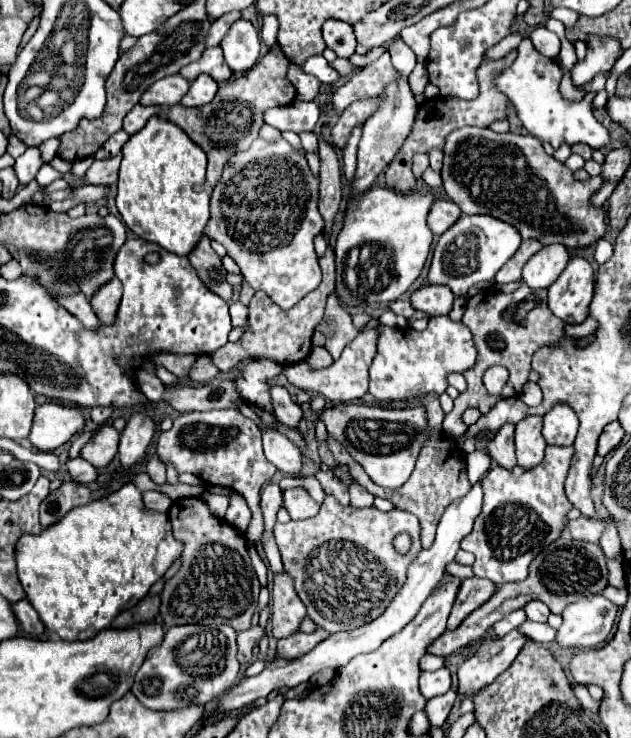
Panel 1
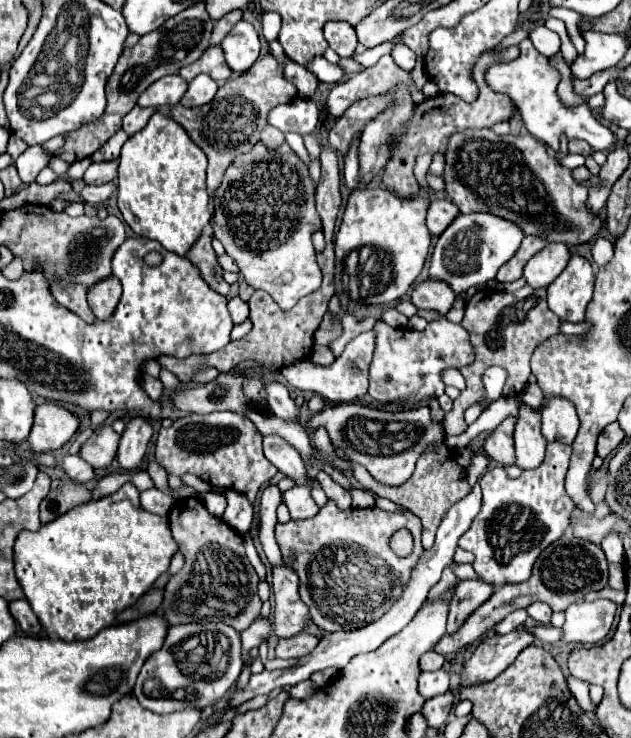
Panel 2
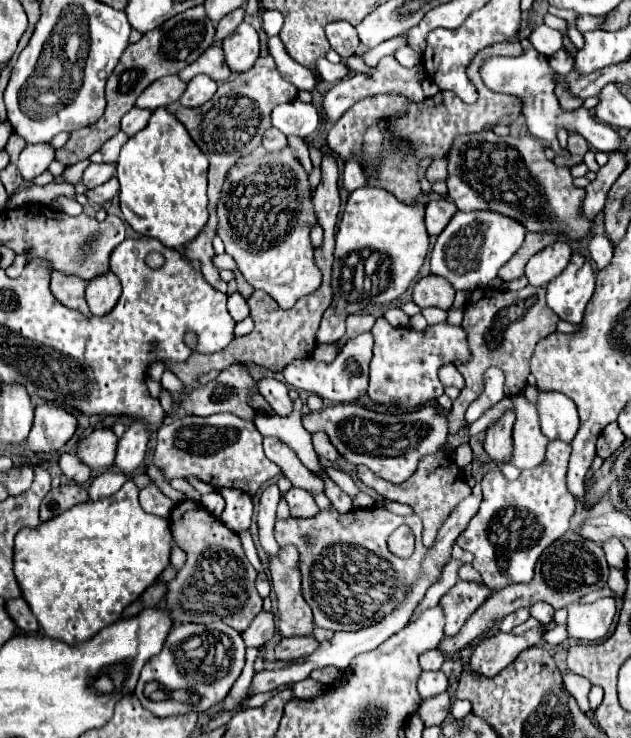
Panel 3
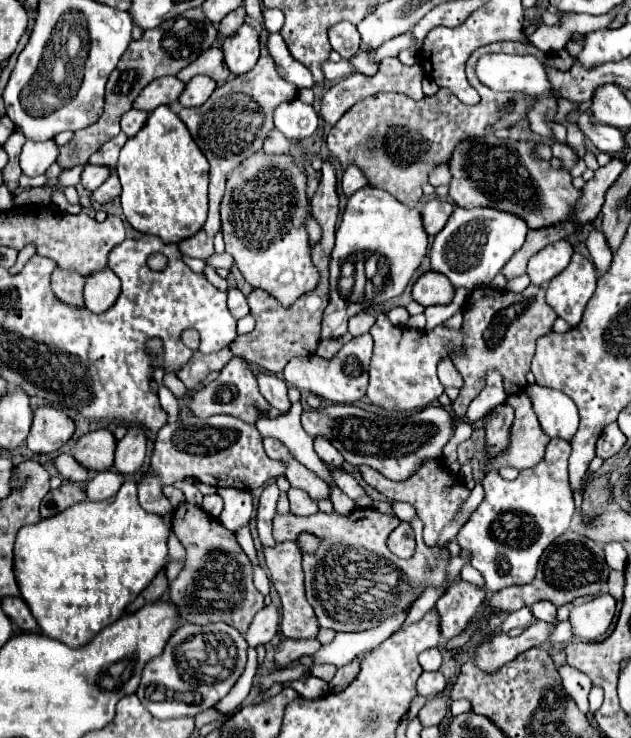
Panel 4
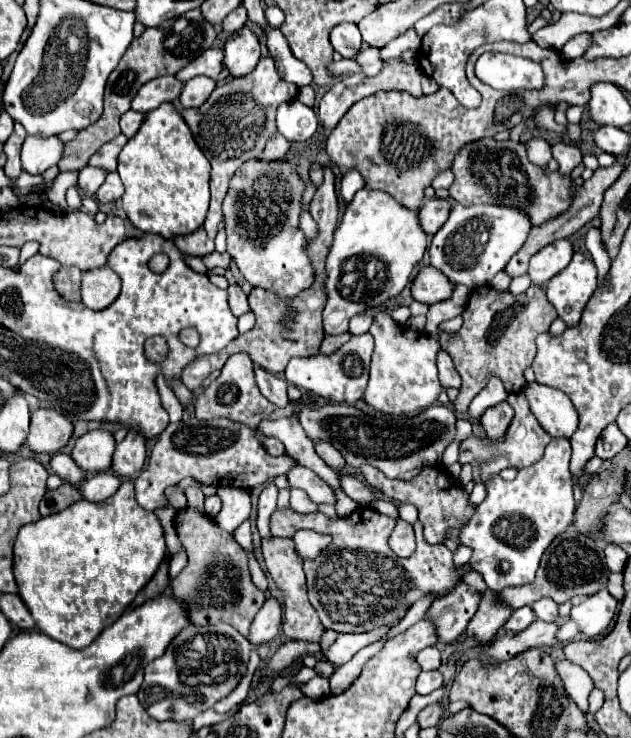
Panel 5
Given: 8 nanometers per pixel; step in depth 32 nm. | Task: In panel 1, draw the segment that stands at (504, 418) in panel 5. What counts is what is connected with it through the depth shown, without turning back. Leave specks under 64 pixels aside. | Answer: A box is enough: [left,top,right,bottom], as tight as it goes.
[486,424,516,468]

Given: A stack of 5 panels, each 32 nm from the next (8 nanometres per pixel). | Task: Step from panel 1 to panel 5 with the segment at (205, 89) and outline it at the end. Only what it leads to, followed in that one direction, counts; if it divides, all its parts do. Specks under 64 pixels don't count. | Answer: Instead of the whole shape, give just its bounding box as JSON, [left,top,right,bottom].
[178,76,216,108]

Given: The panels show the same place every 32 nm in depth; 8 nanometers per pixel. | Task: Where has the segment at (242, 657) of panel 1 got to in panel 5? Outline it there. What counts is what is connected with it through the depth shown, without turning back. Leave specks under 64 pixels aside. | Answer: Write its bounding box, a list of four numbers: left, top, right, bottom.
[248,598,282,646]

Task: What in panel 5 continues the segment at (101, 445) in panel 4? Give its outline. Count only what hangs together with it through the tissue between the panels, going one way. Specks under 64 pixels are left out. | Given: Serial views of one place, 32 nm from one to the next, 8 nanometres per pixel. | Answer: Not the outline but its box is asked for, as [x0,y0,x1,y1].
[70,428,114,474]

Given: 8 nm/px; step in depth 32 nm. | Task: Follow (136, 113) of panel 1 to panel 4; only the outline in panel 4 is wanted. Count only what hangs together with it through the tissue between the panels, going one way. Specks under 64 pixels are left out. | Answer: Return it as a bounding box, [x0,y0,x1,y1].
[120,110,148,138]

